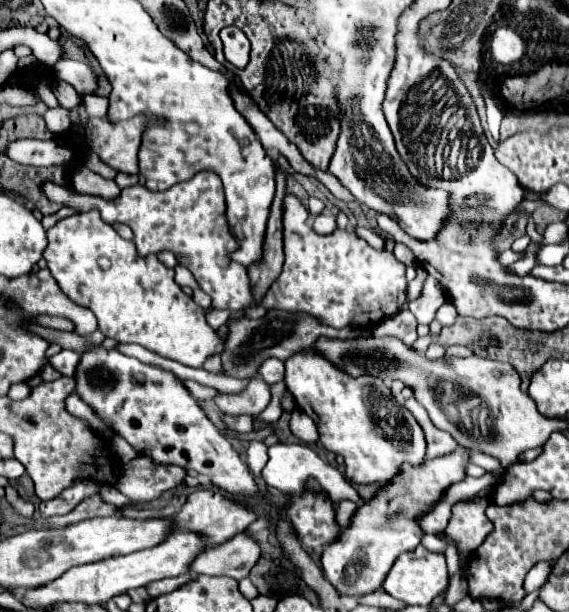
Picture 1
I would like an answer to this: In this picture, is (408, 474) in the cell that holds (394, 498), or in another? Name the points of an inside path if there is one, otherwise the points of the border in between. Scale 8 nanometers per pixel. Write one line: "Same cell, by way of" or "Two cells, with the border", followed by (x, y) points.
Same cell, by way of (399, 486)

